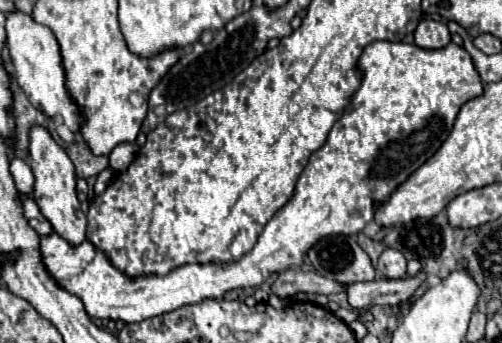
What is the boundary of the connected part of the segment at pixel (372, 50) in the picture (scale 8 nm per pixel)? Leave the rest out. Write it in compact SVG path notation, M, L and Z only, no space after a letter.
M373 42L363 50L359 68L365 74L359 90L331 128L327 142L309 158L293 198L271 218L253 250L239 262L185 264L167 276L127 278L87 240L73 248L51 232L39 236L39 252L45 270L63 290L83 302L91 318L125 320L131 324L205 298L221 298L233 288L259 286L273 272L299 268L307 248L321 236L351 236L361 232L365 224L373 220L373 202L387 200L401 182L437 152L449 136L459 108L467 100L483 94L483 82L469 52L455 42L439 50L425 50L405 42Z

